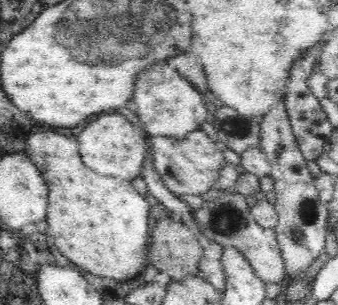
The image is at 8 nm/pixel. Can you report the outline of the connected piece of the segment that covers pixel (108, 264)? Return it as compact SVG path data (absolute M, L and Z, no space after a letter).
M37 132L29 136L25 142L25 154L33 164L37 164L41 176L49 186L47 224L49 224L49 234L55 238L55 244L63 252L63 256L69 258L73 264L81 266L81 270L85 268L85 271L91 272L96 277L115 279L117 283L139 278L149 262L147 216L150 213L149 203L131 186L131 182L107 178L85 168L79 156L77 140L67 138L63 134Z

